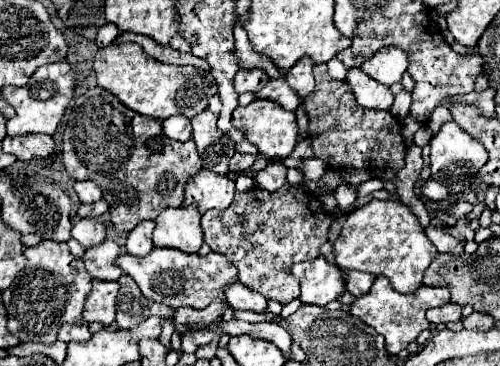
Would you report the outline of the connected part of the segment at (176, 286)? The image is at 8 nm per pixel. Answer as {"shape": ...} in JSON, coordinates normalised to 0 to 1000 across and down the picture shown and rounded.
{"shape":[[[306,675],[306,686],[294,702],[270,702],[258,691],[246,691],[234,702],[234,724],[266,757],[266,768],[278,779],[282,801],[314,828],[330,828],[346,844],[354,839],[386,839],[386,844],[410,844],[426,817],[446,806],[446,779],[466,773],[474,762],[474,735],[442,697],[442,691],[418,691],[410,702],[394,691],[366,691],[338,675]]]}

